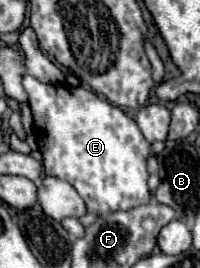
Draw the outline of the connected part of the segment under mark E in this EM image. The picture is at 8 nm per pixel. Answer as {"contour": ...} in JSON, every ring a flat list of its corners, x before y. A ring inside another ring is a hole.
{"contour":[[26,75,22,85,28,93,46,175,68,181,84,199,86,211,94,215,128,211,150,203,146,157,152,151,132,117,82,85,46,85,32,75]]}

